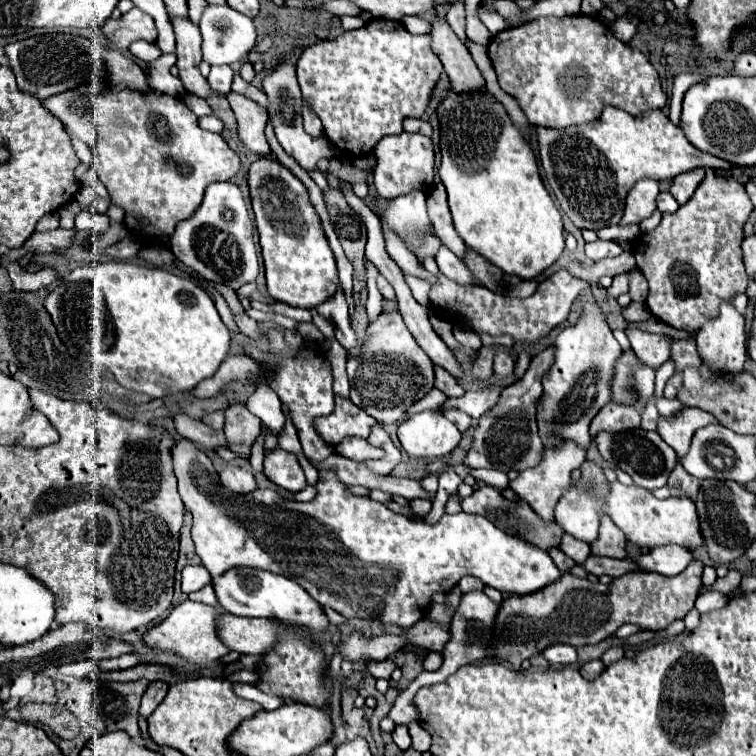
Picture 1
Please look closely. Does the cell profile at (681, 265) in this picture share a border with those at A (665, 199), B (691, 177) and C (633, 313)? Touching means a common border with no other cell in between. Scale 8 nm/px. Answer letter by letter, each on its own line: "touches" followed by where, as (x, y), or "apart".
A: touches (672, 212)
B: touches (695, 189)
C: touches (648, 309)

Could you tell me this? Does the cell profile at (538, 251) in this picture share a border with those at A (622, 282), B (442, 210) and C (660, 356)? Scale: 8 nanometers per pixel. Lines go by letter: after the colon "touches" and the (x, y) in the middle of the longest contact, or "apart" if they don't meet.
A: apart
B: touches (451, 216)
C: apart

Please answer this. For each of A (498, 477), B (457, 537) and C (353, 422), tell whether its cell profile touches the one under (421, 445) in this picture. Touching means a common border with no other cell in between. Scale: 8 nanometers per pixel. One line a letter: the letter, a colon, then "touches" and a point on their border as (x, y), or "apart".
A: apart
B: apart
C: apart

